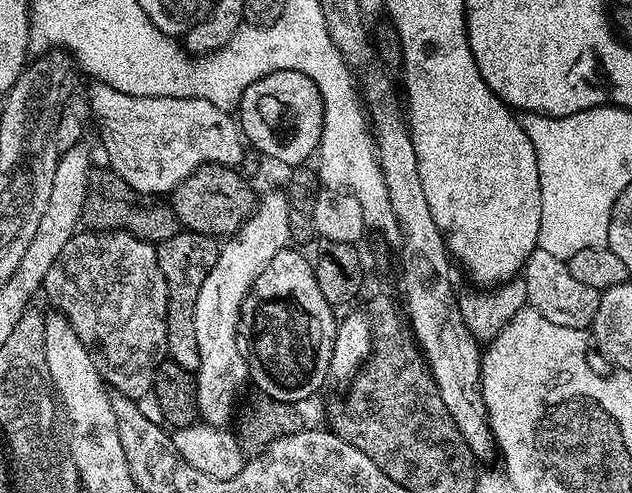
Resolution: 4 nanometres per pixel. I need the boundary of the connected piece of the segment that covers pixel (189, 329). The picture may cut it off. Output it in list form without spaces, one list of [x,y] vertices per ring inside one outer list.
[[[186,228],[155,246],[157,264],[167,281],[167,354],[170,361],[192,372],[198,371],[201,364],[201,352],[197,349],[197,327],[193,324],[197,312],[197,292],[203,283],[205,268],[217,264],[219,247],[220,243],[210,234],[194,234]]]

